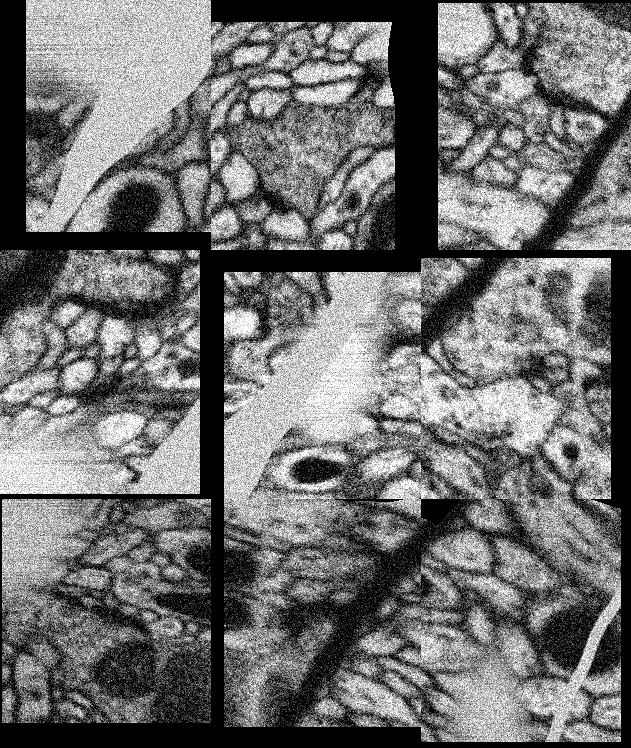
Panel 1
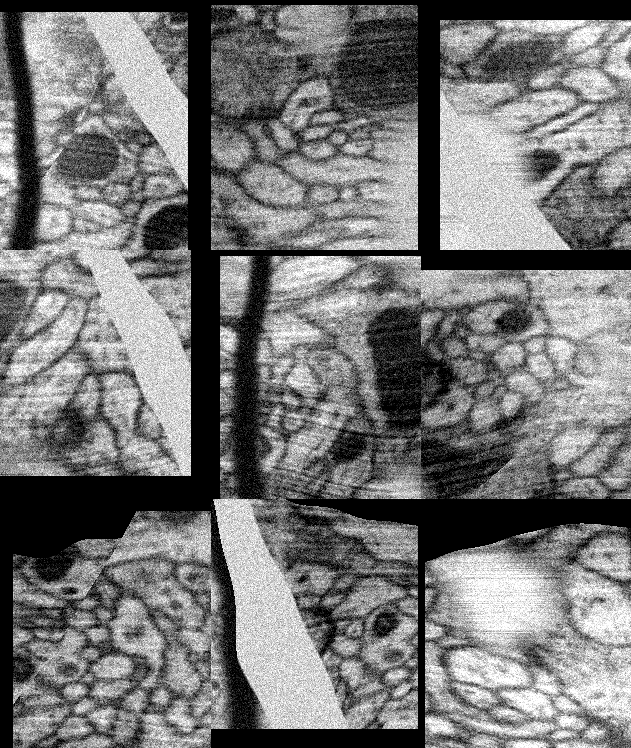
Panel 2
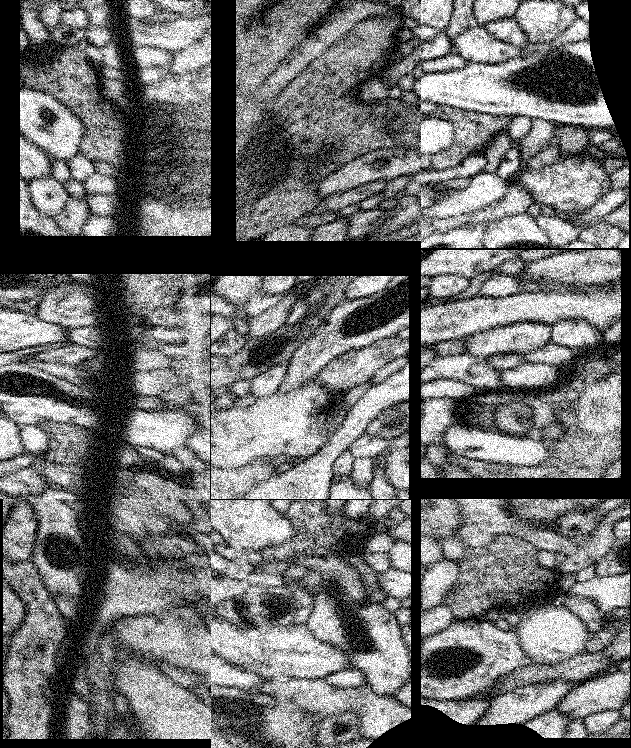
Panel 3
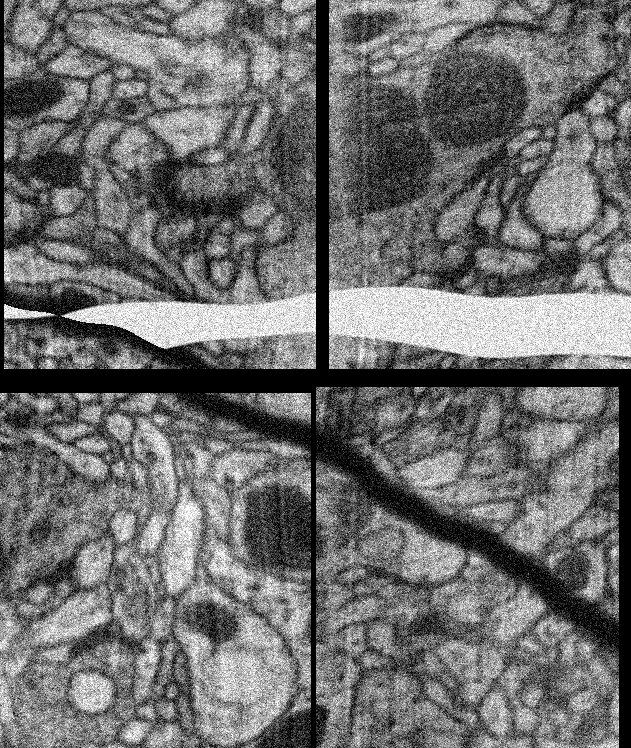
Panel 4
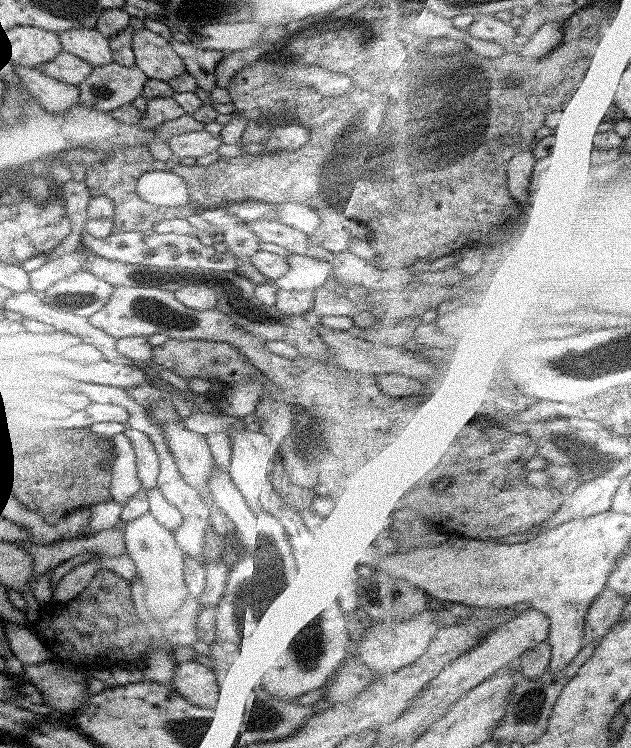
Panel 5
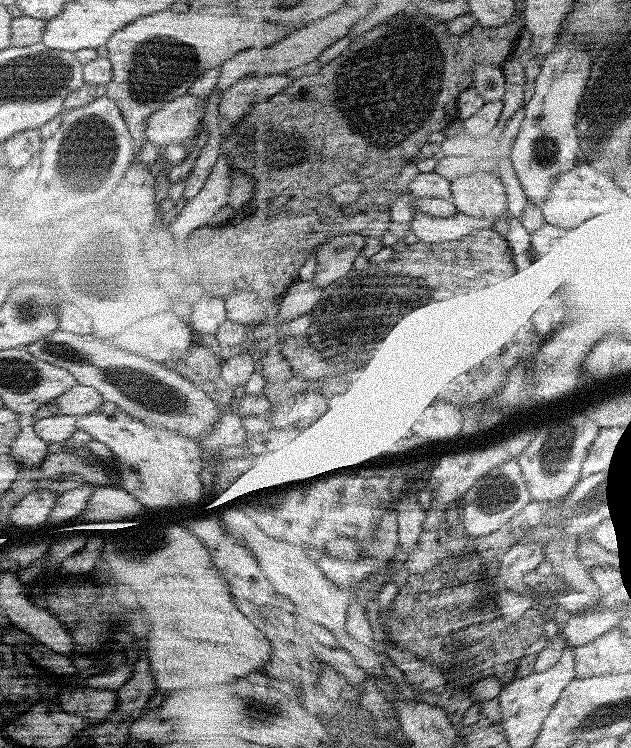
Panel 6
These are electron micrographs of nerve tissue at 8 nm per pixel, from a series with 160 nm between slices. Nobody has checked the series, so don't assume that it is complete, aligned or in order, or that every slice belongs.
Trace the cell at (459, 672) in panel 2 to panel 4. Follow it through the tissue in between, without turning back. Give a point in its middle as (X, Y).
(180, 74)

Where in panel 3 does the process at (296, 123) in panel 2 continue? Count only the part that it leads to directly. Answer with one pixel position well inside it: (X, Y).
(399, 165)

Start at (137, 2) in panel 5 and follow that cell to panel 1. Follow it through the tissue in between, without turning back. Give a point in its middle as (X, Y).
(503, 598)

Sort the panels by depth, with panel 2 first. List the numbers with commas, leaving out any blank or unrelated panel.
2, 3, 5, 1, 4, 6

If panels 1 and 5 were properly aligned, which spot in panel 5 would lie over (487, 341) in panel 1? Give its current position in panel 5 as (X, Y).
(488, 502)

